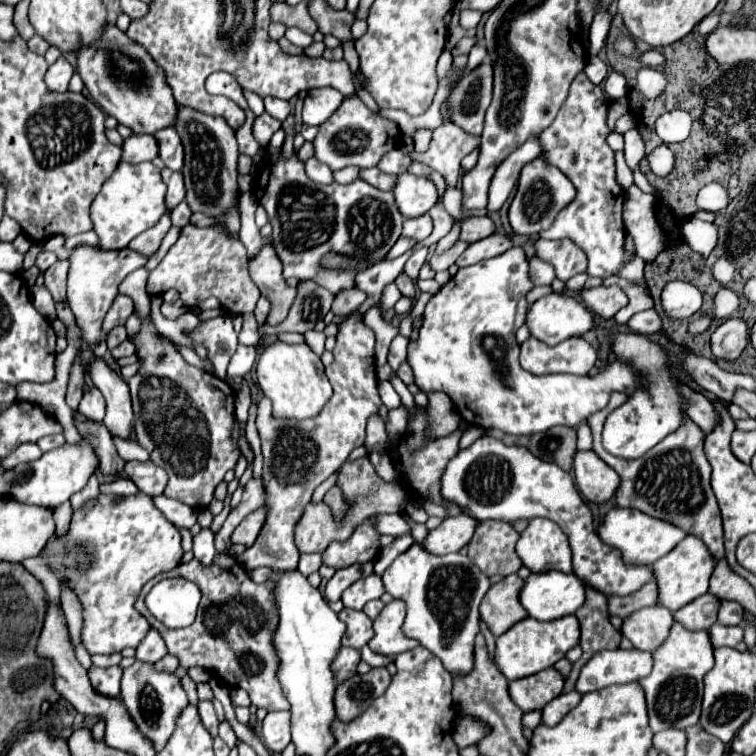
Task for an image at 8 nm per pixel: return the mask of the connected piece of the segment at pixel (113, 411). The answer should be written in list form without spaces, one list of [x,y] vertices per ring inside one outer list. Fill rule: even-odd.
[[[94,358],[88,364],[88,374],[94,380],[96,388],[106,398],[106,418],[104,424],[112,436],[130,440],[132,436],[132,404],[128,384],[106,366],[104,360]]]

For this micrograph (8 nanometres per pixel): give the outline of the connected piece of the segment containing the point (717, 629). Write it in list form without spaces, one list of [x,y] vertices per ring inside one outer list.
[[[712,624],[708,630],[710,642],[714,648],[720,646],[730,646],[738,650],[746,650],[744,644],[744,628],[742,626],[722,626],[722,624]]]

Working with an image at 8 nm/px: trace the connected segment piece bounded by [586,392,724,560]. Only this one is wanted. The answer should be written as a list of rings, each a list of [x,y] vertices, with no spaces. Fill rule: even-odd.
[[[612,392],[610,402],[600,412],[592,414],[586,422],[594,436],[594,452],[612,466],[618,476],[622,478],[622,486],[616,494],[616,504],[620,508],[634,508],[640,510],[652,518],[660,518],[664,522],[670,522],[678,528],[682,528],[686,534],[692,534],[700,538],[714,560],[724,558],[724,542],[722,542],[722,518],[718,510],[718,502],[714,498],[714,492],[710,488],[710,472],[712,466],[704,454],[704,432],[686,418],[682,424],[682,430],[666,436],[658,446],[648,450],[644,456],[636,460],[626,460],[612,456],[602,446],[602,426],[606,416],[616,410],[620,404],[626,402],[626,394]]]

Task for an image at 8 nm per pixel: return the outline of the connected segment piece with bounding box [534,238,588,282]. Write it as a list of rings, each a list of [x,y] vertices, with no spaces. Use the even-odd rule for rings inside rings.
[[[536,240],[536,254],[550,262],[556,276],[566,282],[574,274],[586,272],[586,254],[572,240]]]

